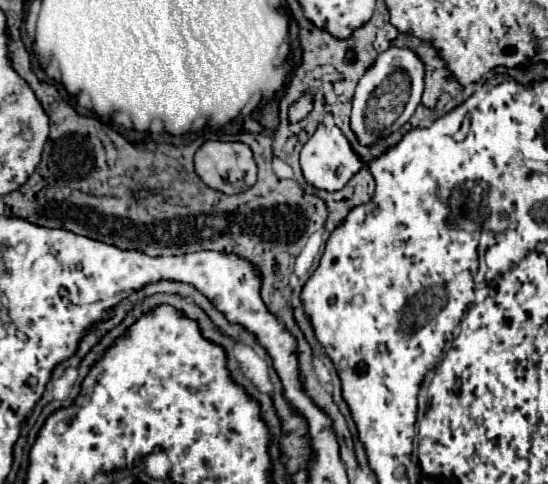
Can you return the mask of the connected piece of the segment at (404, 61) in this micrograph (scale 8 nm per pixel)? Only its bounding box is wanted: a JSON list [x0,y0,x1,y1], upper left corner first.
[351,46,425,144]

